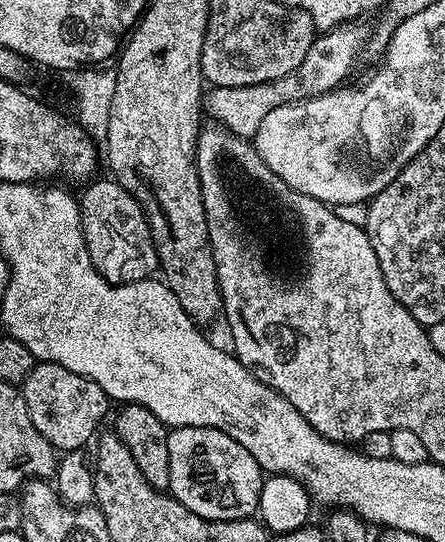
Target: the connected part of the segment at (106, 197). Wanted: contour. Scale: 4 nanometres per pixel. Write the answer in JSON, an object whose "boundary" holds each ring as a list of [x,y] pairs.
{"boundary":[[[105,179],[87,183],[86,193],[80,196],[84,242],[88,246],[94,269],[107,282],[139,284],[141,280],[151,279],[158,268],[158,255],[150,227],[136,198],[132,198],[132,194],[128,194],[128,190],[124,190],[124,186],[120,186],[117,180]]]}

